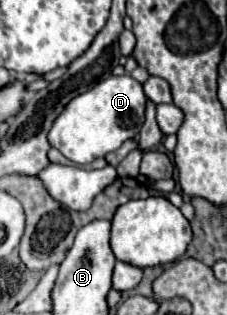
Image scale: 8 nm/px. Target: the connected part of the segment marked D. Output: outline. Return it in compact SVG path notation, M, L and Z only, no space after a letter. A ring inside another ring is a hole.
M129 74L109 76L65 106L49 132L49 144L77 164L93 162L95 158L117 150L125 140L139 134L145 118L145 102L147 98L141 82Z

